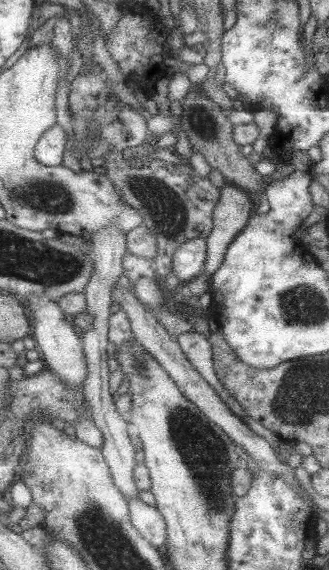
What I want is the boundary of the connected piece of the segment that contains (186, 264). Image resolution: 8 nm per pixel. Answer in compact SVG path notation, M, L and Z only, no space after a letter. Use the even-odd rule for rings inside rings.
M195 238L181 244L174 257L174 275L183 284L204 272L208 259L207 238Z

